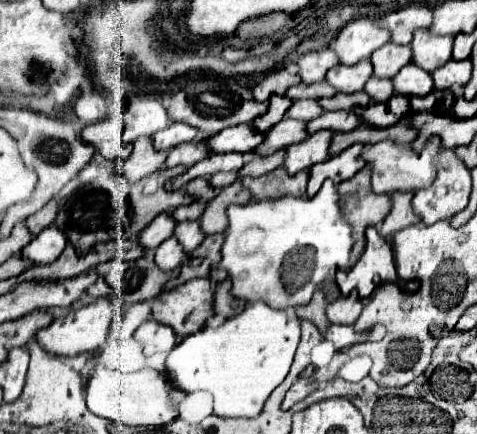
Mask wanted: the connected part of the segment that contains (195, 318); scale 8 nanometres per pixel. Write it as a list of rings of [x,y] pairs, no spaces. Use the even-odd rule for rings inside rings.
[[[191,279],[153,301],[153,317],[169,325],[179,337],[199,331],[213,315],[213,291],[209,279]]]

